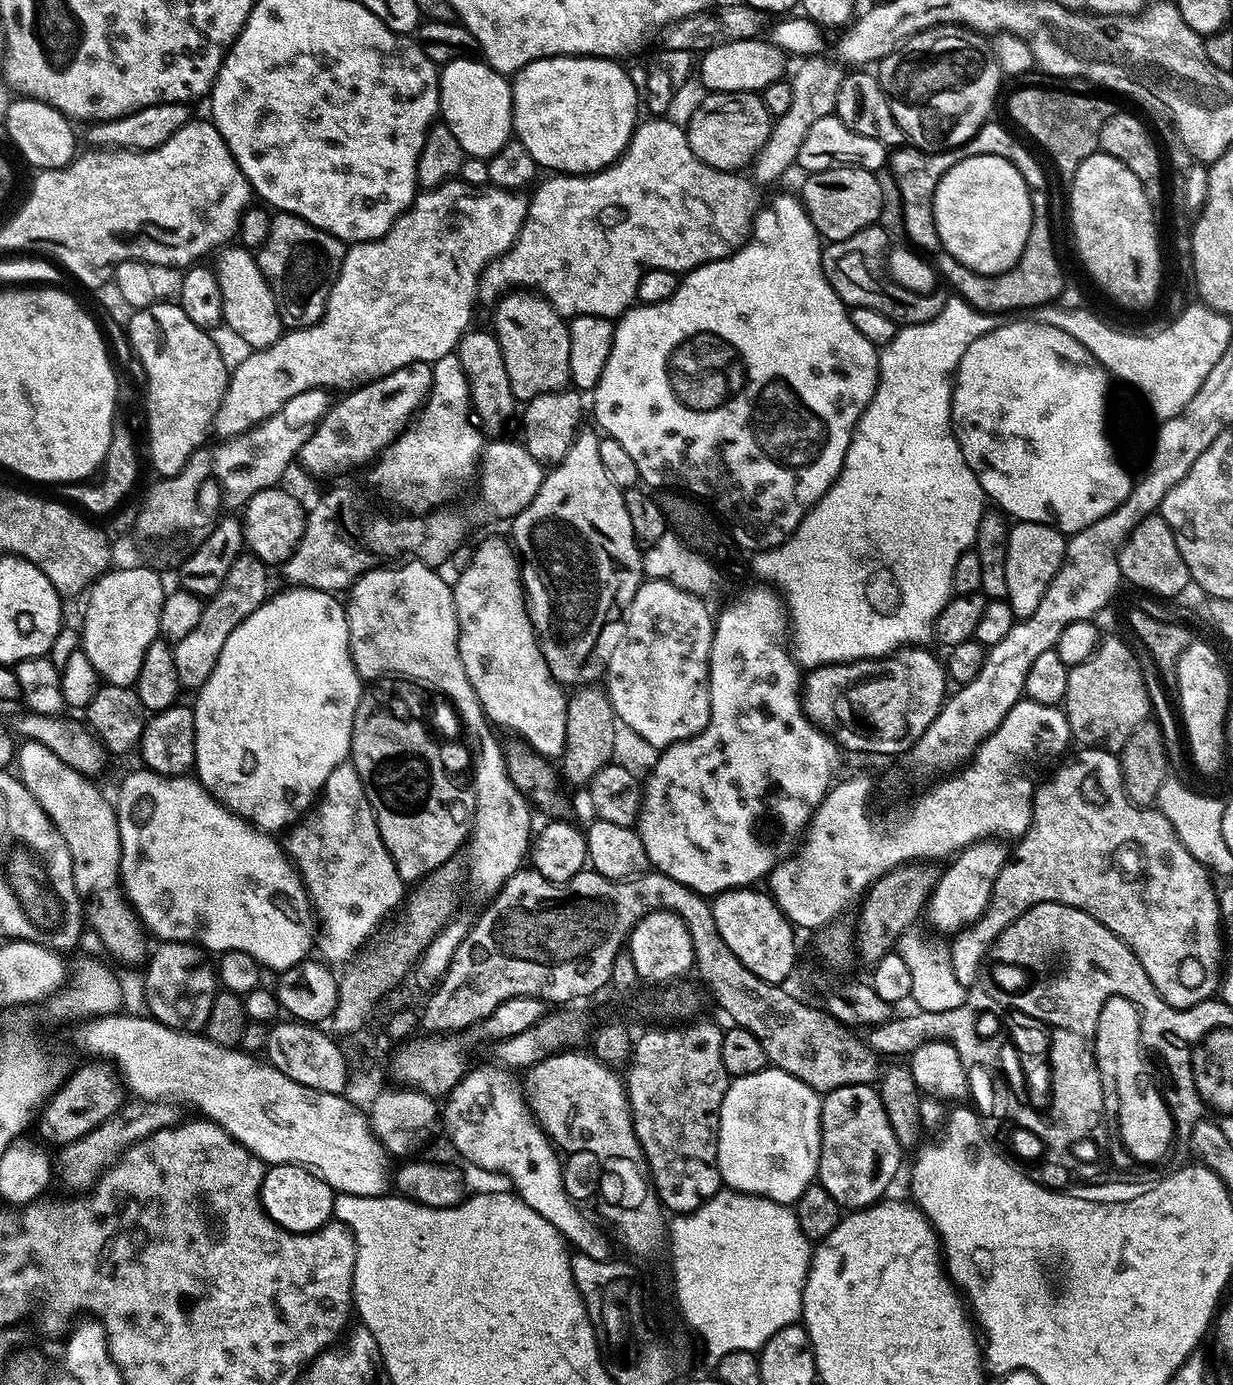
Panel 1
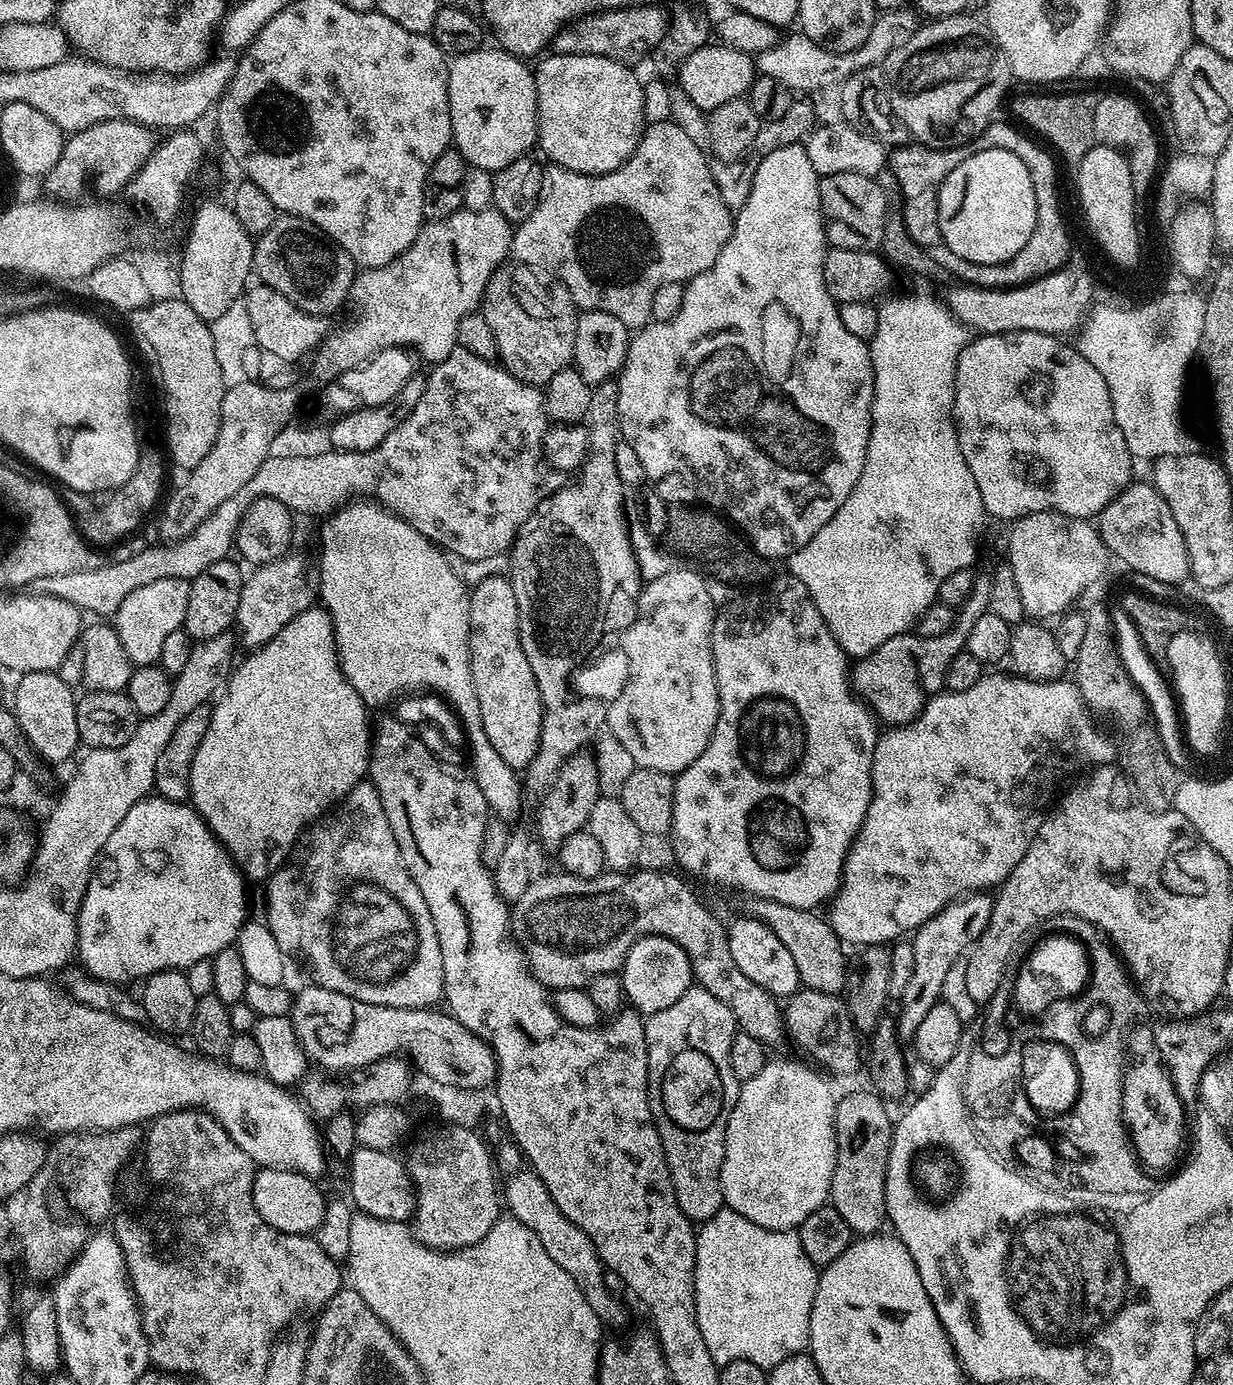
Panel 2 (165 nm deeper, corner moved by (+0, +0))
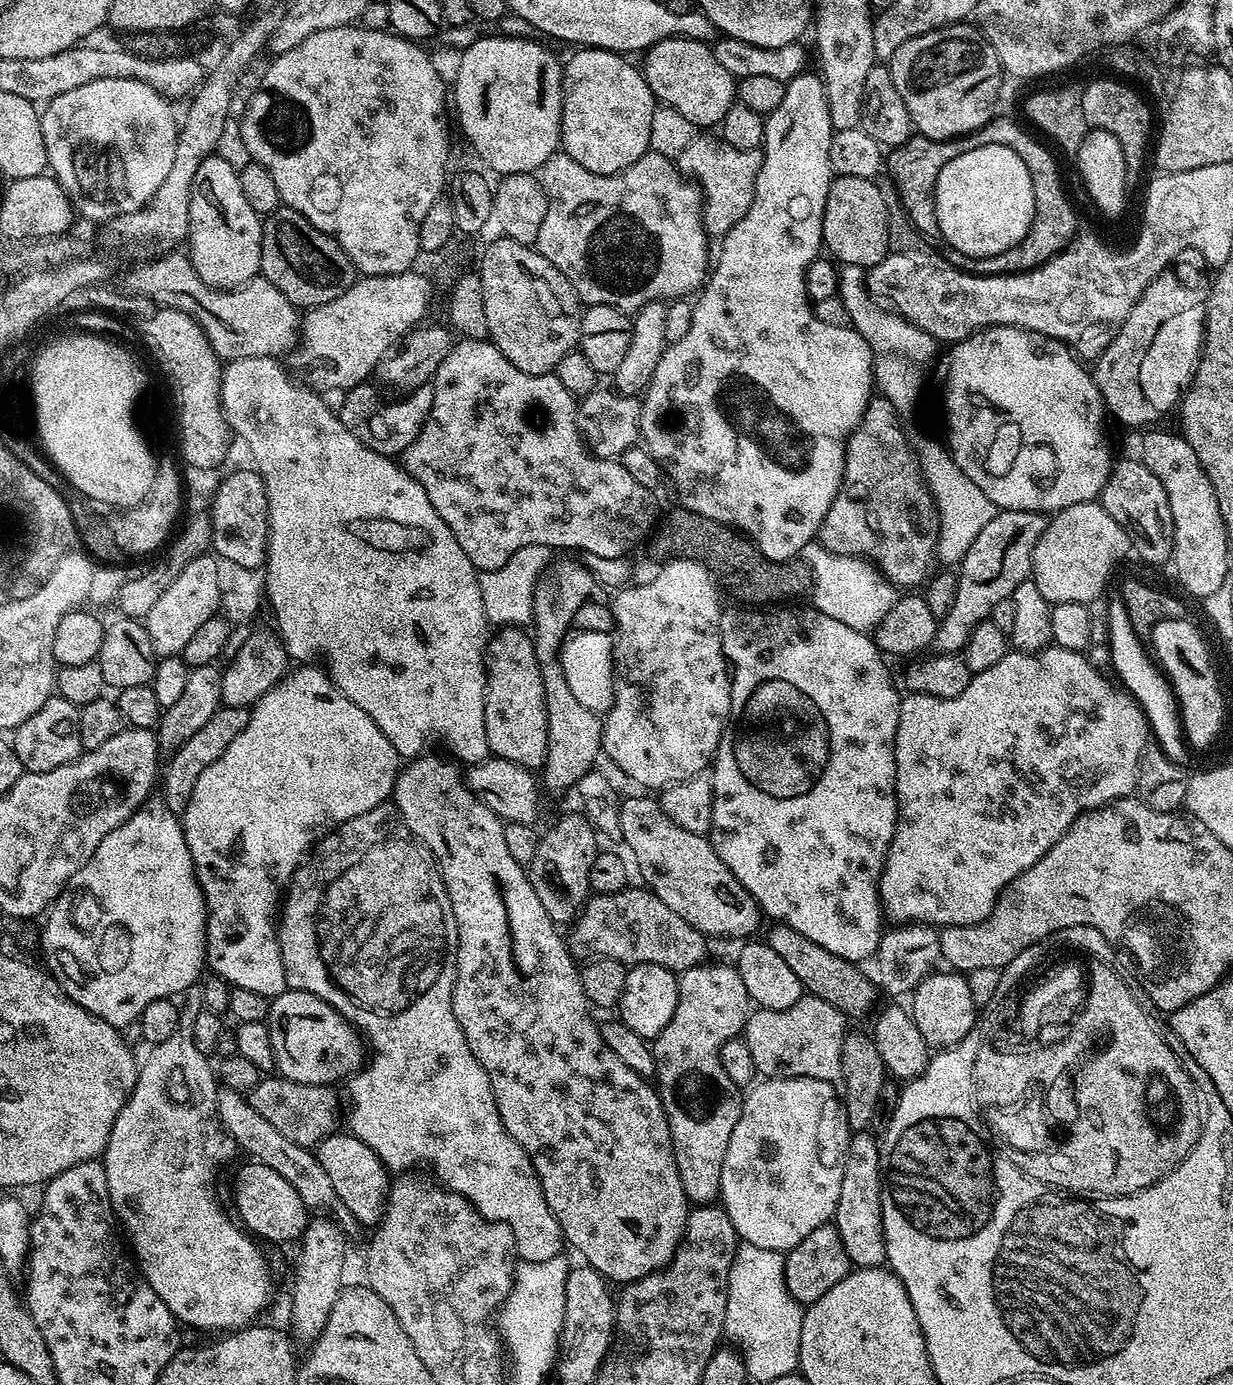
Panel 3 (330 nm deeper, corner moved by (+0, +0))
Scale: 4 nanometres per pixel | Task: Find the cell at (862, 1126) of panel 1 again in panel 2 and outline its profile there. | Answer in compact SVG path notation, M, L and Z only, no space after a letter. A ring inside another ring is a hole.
M875 1091L841 1095L836 1102L836 1165L830 1204L846 1218L846 1226L857 1237L875 1236L885 1227L886 1166L892 1145L893 1117L888 1117L885 1101Z

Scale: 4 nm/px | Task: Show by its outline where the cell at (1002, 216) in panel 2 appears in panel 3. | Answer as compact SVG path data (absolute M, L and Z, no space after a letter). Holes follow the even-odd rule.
M983 144L950 158L936 179L936 213L940 236L961 256L993 256L1010 250L1030 230L1034 186L1026 162L1006 146Z

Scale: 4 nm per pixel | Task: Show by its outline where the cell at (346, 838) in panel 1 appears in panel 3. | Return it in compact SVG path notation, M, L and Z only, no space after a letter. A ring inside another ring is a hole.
M385 802L374 806L374 810L366 810L358 818L350 822L340 824L332 829L328 835L323 836L319 842L309 851L306 859L296 869L286 889L286 895L282 900L282 911L278 916L278 935L280 937L280 953L282 954L282 966L286 970L286 982L291 990L302 990L314 994L325 1000L338 1014L342 1014L348 1023L360 1033L370 1049L370 1059L359 1070L347 1077L348 1096L352 1099L352 1105L346 1108L347 1131L356 1136L383 1162L385 1168L392 1174L404 1174L409 1170L416 1170L419 1164L429 1164L432 1167L431 1175L443 1187L452 1192L465 1196L476 1207L479 1216L485 1216L487 1220L497 1220L506 1226L514 1234L516 1243L515 1255L521 1261L546 1262L546 1258L554 1258L565 1251L566 1241L558 1218L546 1206L544 1191L540 1185L540 1179L536 1176L534 1166L510 1138L506 1126L502 1126L502 1118L498 1114L498 1106L494 1102L494 1090L490 1086L490 1078L486 1070L474 1058L466 1038L462 1034L462 1026L458 1026L458 1018L452 1013L452 988L456 984L456 947L458 946L458 930L452 903L448 897L448 891L444 885L444 879L440 876L440 867L436 865L436 859L427 846L420 843L412 832L400 819L395 803Z

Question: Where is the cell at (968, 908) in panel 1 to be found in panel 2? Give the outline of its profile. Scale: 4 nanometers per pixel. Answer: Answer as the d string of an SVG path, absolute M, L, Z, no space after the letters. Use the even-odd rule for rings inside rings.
M987 891L969 892L959 900L952 900L934 918L917 928L910 943L914 950L914 974L906 982L906 989L900 997L900 1014L896 1016L896 1033L903 1044L915 1041L919 1023L926 1018L927 1011L939 1003L942 984L947 974L976 943L977 938L986 930L992 913L993 897Z

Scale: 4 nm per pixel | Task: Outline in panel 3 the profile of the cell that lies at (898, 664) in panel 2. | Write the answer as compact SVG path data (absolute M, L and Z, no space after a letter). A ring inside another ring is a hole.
M1000 510L989 524L970 542L962 563L958 568L958 595L954 606L946 614L936 630L936 652L959 653L970 638L978 622L989 619L998 602L1011 598L1014 590L1032 574L1034 546L1046 530L1049 517L1042 512L1030 510Z

